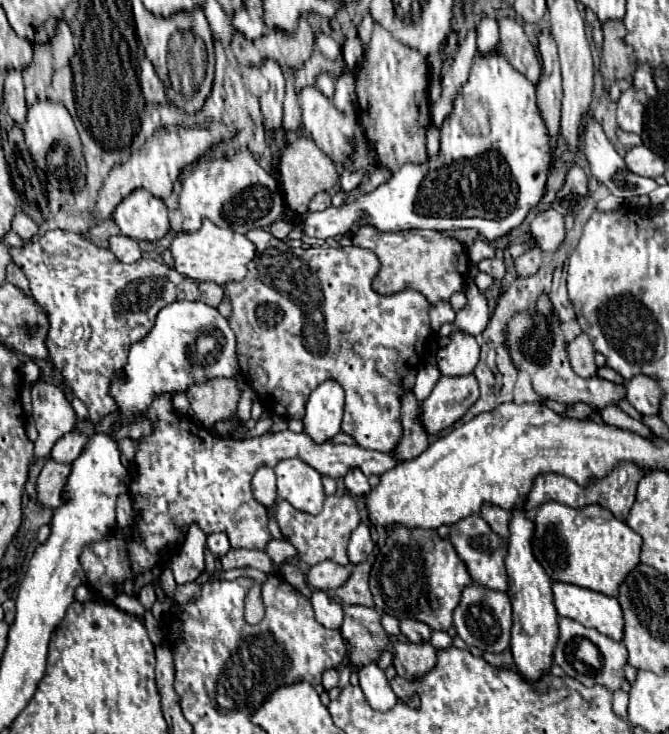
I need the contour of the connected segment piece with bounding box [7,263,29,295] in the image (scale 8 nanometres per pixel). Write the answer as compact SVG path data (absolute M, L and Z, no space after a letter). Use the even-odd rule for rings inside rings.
M13 263L7 265L7 281L13 283L15 287L19 287L25 295L29 295L29 281L27 281L27 277L23 275L23 271L21 271L17 265L13 265Z

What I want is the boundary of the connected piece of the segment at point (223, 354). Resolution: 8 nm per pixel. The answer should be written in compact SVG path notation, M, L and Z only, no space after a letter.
M175 301L157 313L153 329L129 347L129 357L119 375L109 383L109 395L117 405L119 423L133 423L153 399L163 393L187 393L197 383L213 377L231 377L237 371L235 335L227 319L201 301Z

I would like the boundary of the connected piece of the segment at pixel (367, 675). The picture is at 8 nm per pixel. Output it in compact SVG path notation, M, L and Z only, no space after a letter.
M369 663L359 671L361 689L375 711L389 711L395 707L397 697L389 687L389 679L377 663Z

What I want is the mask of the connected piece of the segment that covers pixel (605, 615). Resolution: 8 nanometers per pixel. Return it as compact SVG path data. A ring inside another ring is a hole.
M553 583L553 597L561 617L575 619L615 641L623 639L623 613L615 597L569 583Z

